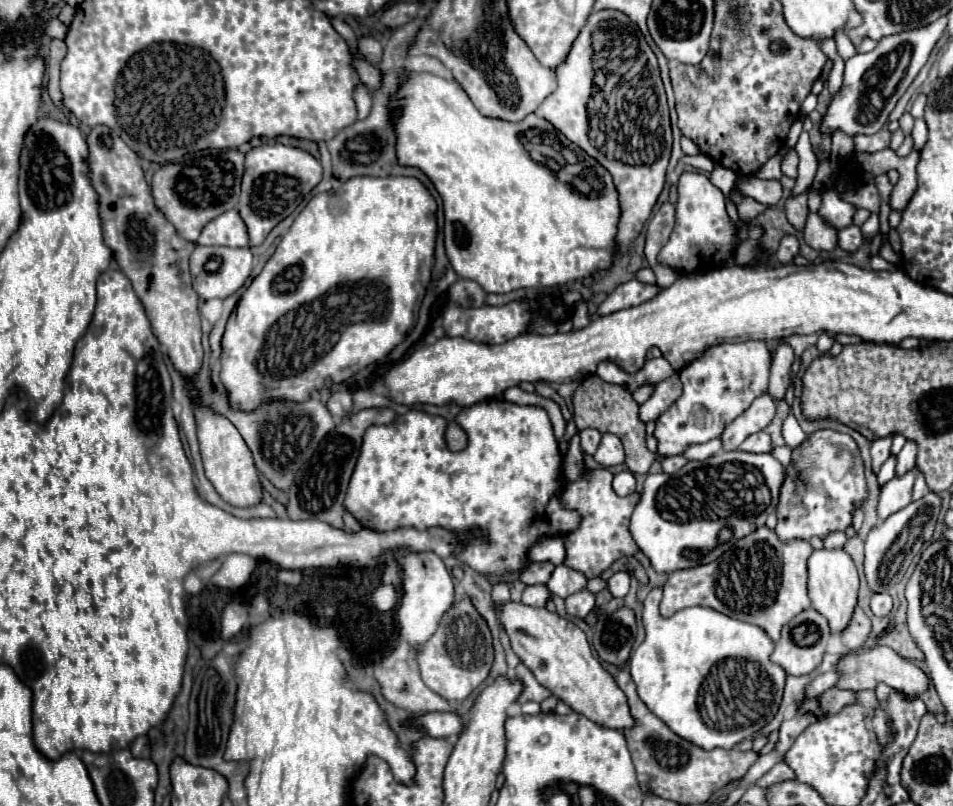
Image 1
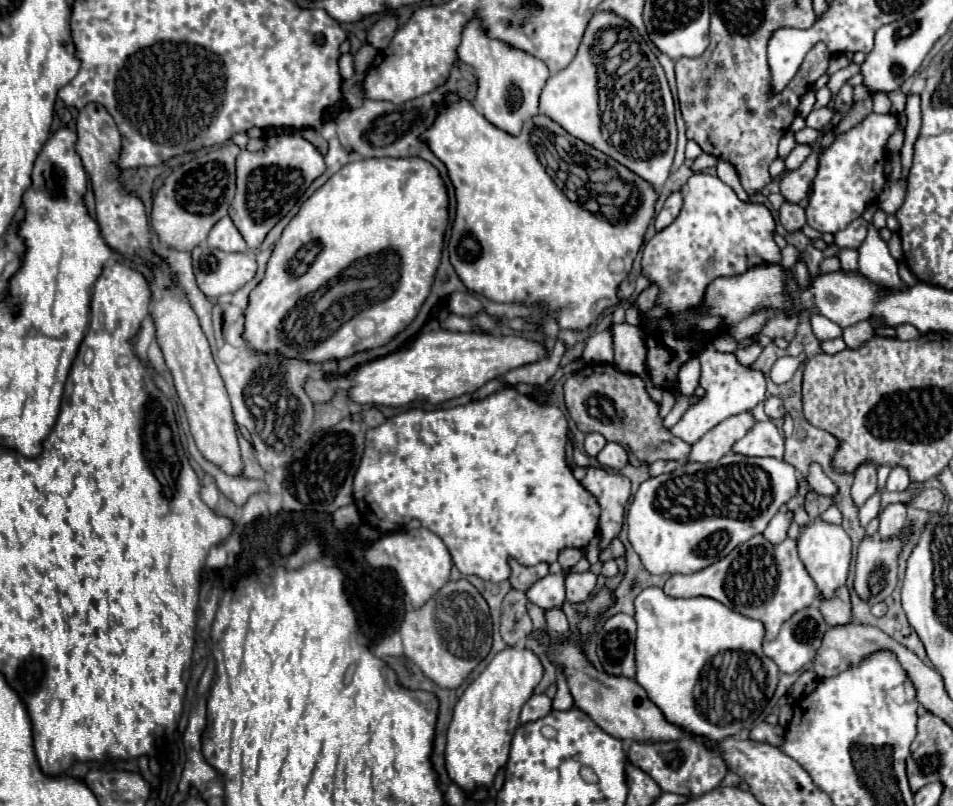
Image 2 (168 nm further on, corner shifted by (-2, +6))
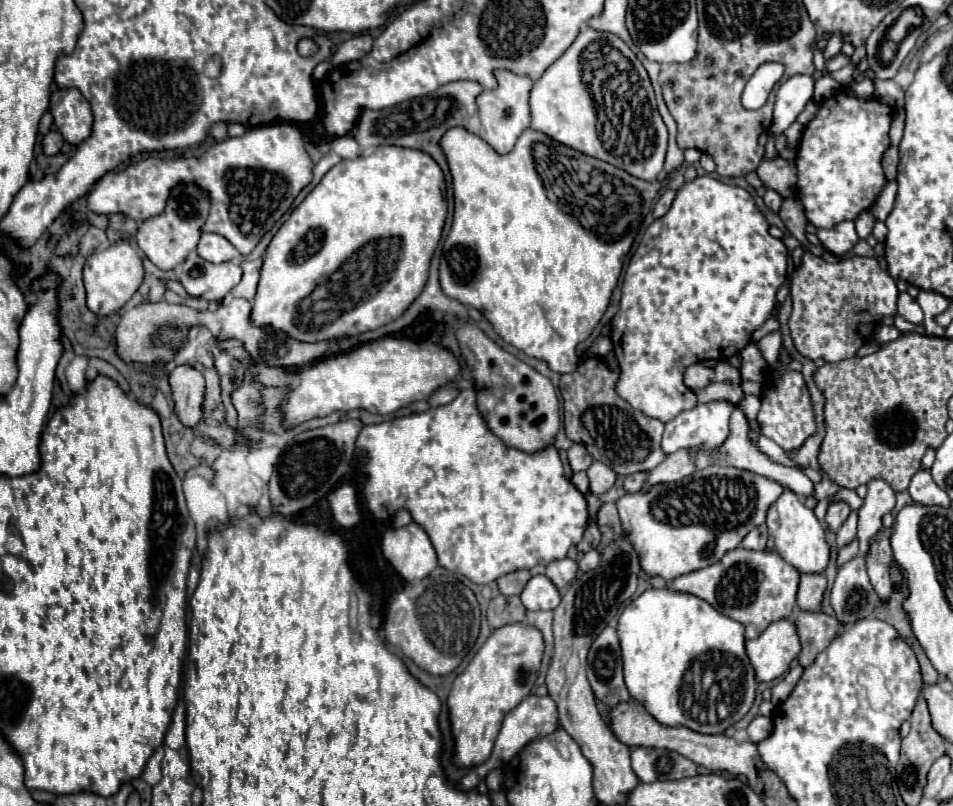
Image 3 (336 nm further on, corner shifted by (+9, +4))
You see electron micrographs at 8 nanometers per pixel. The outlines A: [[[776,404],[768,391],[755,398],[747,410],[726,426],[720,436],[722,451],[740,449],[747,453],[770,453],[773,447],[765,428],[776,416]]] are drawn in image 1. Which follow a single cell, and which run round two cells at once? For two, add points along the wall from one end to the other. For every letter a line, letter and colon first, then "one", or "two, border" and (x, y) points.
A: two, border (764, 431), (756, 431), (750, 434), (738, 446), (739, 448)

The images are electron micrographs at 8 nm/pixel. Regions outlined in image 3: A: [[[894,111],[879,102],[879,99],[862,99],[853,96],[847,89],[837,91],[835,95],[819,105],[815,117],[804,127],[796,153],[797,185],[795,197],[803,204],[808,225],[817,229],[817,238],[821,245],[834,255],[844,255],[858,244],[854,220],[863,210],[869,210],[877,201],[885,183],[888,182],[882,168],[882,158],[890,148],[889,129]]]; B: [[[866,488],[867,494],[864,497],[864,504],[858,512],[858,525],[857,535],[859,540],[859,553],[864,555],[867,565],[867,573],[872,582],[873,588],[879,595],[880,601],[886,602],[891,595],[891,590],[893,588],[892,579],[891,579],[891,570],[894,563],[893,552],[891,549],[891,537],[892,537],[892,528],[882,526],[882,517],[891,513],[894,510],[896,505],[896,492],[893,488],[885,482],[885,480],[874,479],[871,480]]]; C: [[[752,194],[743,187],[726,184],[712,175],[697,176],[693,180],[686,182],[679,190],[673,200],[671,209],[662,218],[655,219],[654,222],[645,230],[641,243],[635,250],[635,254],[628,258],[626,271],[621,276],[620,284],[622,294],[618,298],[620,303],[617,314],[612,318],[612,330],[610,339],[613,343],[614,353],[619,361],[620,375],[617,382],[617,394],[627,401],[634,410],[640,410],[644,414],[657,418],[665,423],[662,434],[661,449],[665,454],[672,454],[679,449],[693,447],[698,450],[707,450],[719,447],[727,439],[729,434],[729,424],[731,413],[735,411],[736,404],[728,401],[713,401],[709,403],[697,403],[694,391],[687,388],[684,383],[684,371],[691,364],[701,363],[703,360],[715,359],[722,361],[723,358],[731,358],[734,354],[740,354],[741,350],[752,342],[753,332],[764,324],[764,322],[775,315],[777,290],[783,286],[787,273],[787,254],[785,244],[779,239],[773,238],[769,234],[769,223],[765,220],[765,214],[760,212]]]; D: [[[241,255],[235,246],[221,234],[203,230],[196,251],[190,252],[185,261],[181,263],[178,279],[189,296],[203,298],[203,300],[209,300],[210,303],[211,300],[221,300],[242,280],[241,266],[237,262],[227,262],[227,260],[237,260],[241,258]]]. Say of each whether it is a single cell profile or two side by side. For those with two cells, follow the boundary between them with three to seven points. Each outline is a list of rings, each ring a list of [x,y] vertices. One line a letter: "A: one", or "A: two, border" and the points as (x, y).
A: two, border (853, 221), (841, 221), (830, 228), (817, 229)
B: two, border (882, 527), (869, 540), (865, 554)
C: two, border (698, 403), (688, 409), (683, 409), (665, 423)
D: two, border (196, 250), (208, 261), (213, 263), (226, 262)

